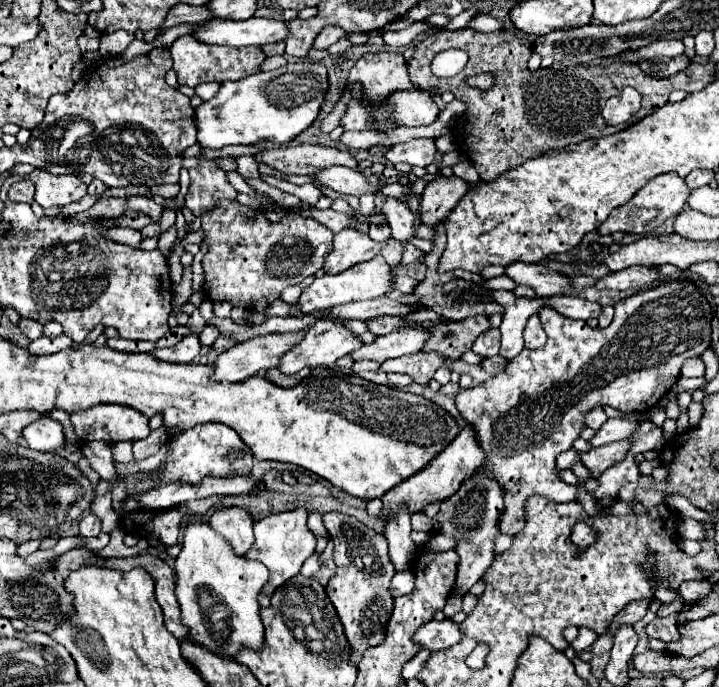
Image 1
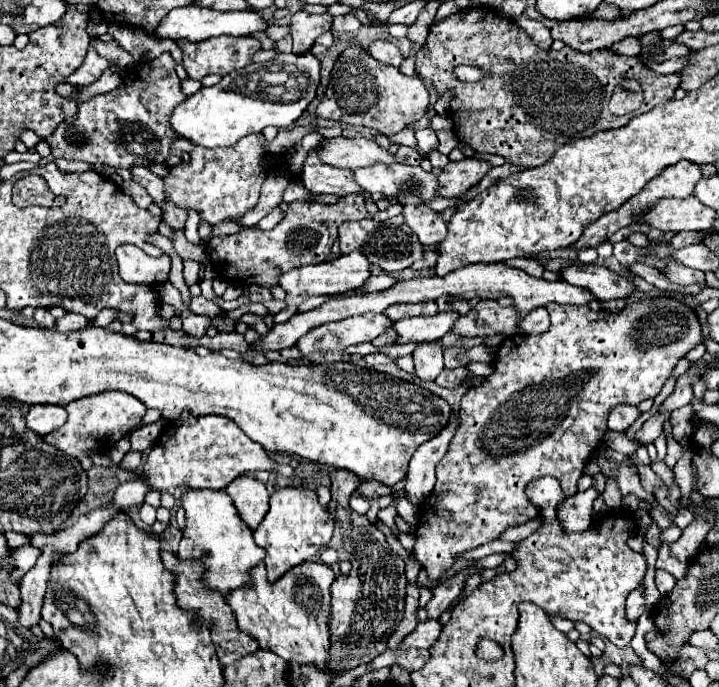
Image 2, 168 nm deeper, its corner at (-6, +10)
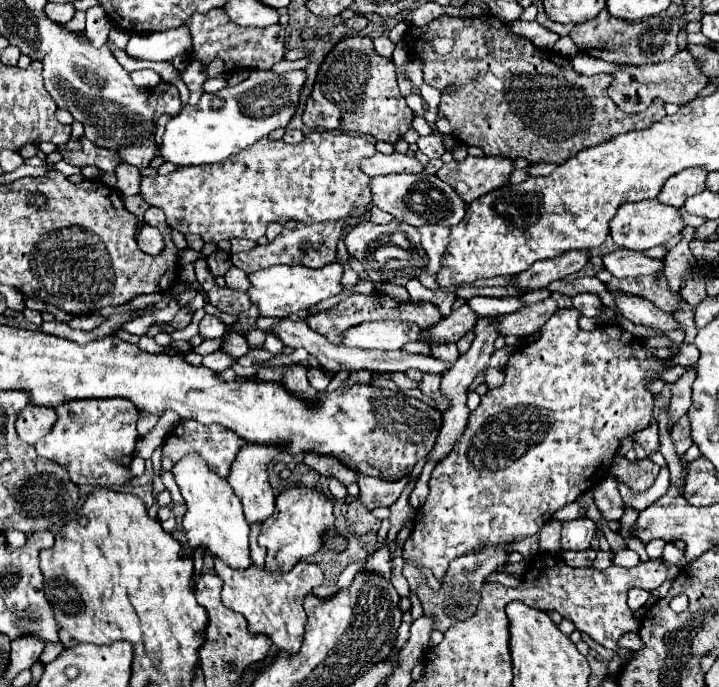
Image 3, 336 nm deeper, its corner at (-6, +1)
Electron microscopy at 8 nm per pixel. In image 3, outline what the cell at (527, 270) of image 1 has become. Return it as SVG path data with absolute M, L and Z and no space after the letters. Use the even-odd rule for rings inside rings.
M611 291L611 297L623 317L627 317L633 323L641 323L647 327L655 327L659 331L667 329L679 329L679 323L673 319L671 313L661 311L651 301L635 295L627 295L623 291Z

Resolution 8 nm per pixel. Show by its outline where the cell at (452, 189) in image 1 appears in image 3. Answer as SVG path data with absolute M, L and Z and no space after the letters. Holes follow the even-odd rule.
M467 157L465 161L445 163L437 177L449 183L465 203L471 203L501 187L511 171L513 161L503 157Z

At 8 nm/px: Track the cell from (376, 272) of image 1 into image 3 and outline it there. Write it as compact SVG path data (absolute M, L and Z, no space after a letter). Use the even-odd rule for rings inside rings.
M331 263L321 269L309 269L309 267L287 267L287 265L277 265L263 269L255 275L249 275L251 279L251 289L249 297L255 305L259 305L261 315L265 317L287 317L289 313L301 311L301 309L311 309L313 305L335 297L343 291L343 265Z

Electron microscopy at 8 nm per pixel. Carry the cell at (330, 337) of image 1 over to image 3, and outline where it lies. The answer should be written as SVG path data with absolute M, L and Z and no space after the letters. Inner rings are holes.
M369 321L347 329L341 337L345 347L361 349L401 349L409 341L419 339L419 327L403 321Z

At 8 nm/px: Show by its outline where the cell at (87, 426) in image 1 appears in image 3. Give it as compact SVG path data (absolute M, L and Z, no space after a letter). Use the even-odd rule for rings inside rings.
M79 399L79 403L65 403L63 407L55 409L59 419L49 435L45 435L39 443L35 443L35 449L41 457L57 461L61 467L67 469L69 477L77 485L95 485L95 487L111 487L111 485L123 485L125 479L131 479L131 471L127 465L135 451L135 441L139 437L135 423L139 419L137 407L129 399Z

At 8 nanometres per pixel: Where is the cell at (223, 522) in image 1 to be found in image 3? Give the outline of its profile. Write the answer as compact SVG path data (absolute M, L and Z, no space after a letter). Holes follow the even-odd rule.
M245 443L243 451L239 451L239 459L235 459L235 463L231 465L231 473L229 473L227 481L233 487L235 495L241 499L243 513L245 513L245 519L249 525L263 523L273 513L275 495L273 495L269 479L267 479L267 467L271 465L271 461L275 459L277 453L279 453L279 447L255 447L253 443Z

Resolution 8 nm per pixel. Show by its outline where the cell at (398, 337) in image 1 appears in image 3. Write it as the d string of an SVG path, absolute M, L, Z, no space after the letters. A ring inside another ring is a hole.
M469 305L459 307L449 317L443 317L439 323L431 325L429 329L421 331L421 341L425 343L455 343L461 339L469 329L475 327L477 315L469 309Z

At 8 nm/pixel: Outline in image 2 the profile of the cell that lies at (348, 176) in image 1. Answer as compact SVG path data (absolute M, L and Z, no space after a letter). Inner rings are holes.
M375 164L367 168L355 170L355 180L359 186L365 188L367 194L383 194L397 198L399 204L425 204L437 196L437 176L433 172L425 172L421 166L409 166L409 164Z

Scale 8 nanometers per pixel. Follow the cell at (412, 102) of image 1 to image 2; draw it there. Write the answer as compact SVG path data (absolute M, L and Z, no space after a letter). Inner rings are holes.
M349 46L345 48L331 72L329 86L315 114L325 120L343 124L361 124L373 128L385 136L393 136L405 126L425 116L429 108L429 92L419 76L403 76L397 68L387 66L367 54L367 48Z

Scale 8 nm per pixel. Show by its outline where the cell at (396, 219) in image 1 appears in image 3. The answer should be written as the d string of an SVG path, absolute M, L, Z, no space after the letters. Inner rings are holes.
M421 225L419 229L421 245L429 257L427 271L437 273L441 267L441 255L449 243L449 229L443 225Z

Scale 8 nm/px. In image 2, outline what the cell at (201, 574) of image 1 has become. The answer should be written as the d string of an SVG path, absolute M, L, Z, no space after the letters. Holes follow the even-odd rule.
M187 488L181 496L181 502L185 508L185 528L177 552L179 560L189 560L189 558L201 560L207 566L205 574L207 586L217 588L223 596L227 596L229 590L247 584L249 582L247 572L251 570L251 566L259 564L265 558L265 550L253 542L253 532L239 518L239 512L235 510L231 496L225 494L225 490Z

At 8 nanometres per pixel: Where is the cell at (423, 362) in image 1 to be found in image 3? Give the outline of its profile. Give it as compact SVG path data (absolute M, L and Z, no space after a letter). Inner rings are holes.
M423 373L423 379L419 383L419 389L425 395L433 397L437 401L437 409L443 411L443 407L447 407L447 403L443 403L443 397L439 395L439 379L441 379L439 373Z

